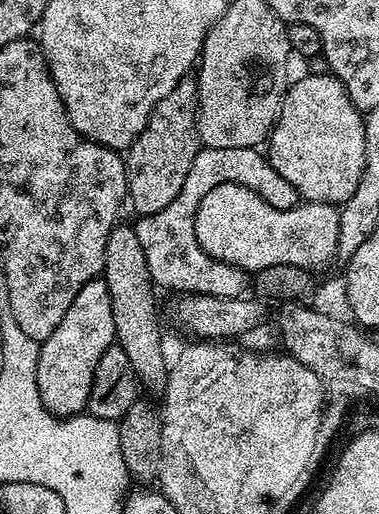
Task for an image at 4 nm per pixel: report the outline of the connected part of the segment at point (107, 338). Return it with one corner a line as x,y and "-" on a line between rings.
102,278
86,282
86,286
78,290
74,302
70,302
70,310
66,310
62,322
58,322
54,334
40,344
36,367
38,394
53,416
78,416
87,409
98,358
113,347
115,338
114,308
110,306
110,290
106,282

